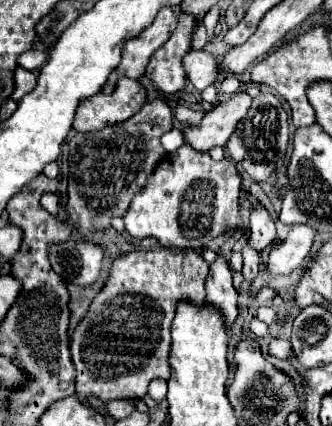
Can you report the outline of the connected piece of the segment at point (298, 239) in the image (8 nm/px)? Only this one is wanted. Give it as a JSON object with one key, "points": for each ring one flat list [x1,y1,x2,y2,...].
{"points":[[296,225,290,229,288,237,280,243,274,243,268,253,268,271,272,275,290,275,294,269,298,269,306,255,310,253,310,247,314,243,314,229]]}

